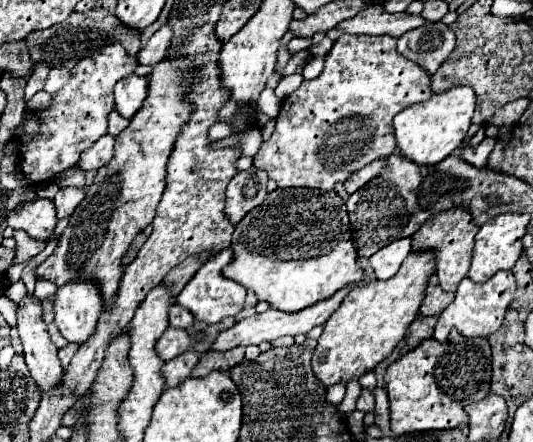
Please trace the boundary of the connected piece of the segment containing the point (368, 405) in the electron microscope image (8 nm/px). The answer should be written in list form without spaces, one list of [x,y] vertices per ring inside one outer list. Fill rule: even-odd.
[[[362,390],[360,398],[358,398],[358,406],[356,406],[356,408],[358,408],[358,410],[362,410],[362,412],[372,412],[372,410],[374,410],[374,396],[372,396],[372,392]]]

